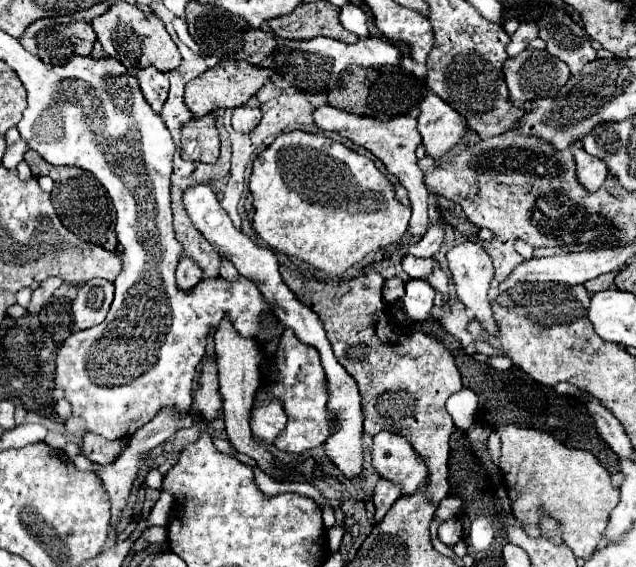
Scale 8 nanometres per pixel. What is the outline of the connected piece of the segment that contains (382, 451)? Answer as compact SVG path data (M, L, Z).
M382 430L374 436L370 454L372 466L380 478L398 484L404 496L410 496L428 484L428 466L414 446L410 446L406 436Z

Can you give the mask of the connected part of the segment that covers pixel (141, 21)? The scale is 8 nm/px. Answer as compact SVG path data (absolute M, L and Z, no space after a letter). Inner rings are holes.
M116 2L102 16L92 20L92 28L104 52L122 62L126 68L146 68L152 64L162 72L168 72L180 64L180 52L172 42L170 34L166 32L162 20L152 12L144 14L138 6Z

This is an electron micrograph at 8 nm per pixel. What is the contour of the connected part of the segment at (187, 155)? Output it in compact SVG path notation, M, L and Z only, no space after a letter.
M208 114L202 120L190 120L182 128L182 158L190 162L214 162L220 152L220 136L216 116Z

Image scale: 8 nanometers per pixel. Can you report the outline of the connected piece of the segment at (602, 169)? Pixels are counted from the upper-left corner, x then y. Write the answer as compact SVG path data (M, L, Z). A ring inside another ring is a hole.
M572 148L574 154L574 162L576 162L576 178L578 182L586 188L586 192L596 192L602 182L606 180L608 172L606 172L606 164L602 164L602 160L596 160L594 156L586 154L582 148Z

